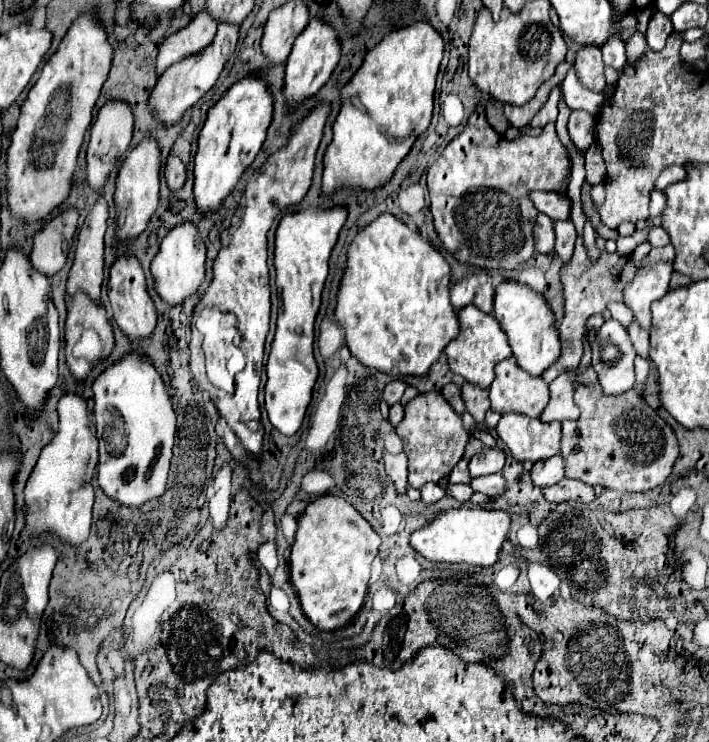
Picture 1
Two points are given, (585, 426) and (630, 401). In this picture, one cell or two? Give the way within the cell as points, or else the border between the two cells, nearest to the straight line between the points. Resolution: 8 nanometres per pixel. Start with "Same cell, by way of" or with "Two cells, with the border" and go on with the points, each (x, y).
Same cell, by way of (591, 422)

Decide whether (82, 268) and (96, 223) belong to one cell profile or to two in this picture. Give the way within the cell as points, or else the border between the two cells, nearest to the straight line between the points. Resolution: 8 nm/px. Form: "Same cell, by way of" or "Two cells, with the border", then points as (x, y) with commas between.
Same cell, by way of (79, 266)

